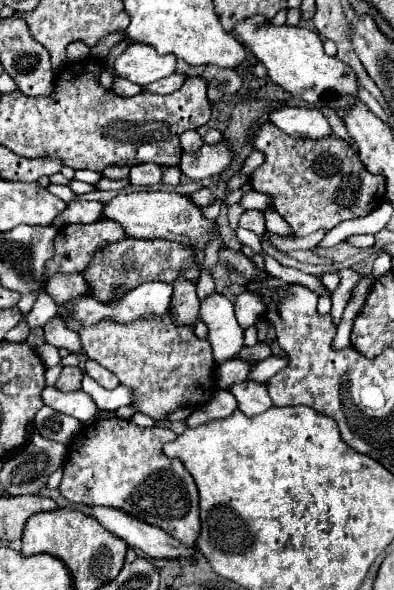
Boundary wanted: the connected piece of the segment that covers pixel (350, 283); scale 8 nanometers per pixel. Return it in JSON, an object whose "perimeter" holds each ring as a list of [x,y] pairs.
{"perimeter":[[[342,269],[337,272],[340,277],[340,283],[336,289],[335,299],[332,297],[332,321],[338,327],[342,321],[342,313],[344,307],[350,298],[350,292],[354,285],[362,278],[362,276],[352,269]]]}

